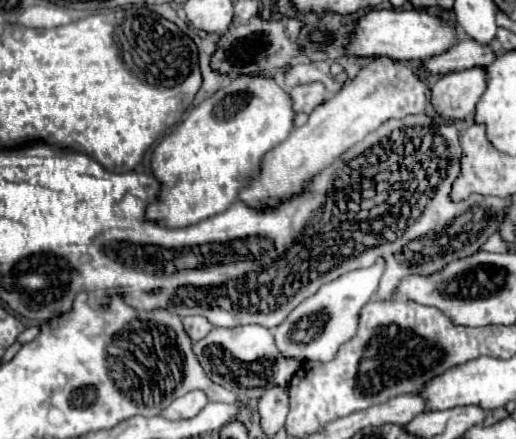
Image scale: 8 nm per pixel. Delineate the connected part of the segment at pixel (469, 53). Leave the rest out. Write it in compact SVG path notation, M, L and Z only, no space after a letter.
M464 39L456 43L446 55L438 55L438 59L428 59L426 69L428 73L450 73L450 71L460 71L460 69L470 69L476 65L490 65L494 63L496 53L492 43L478 43L474 39Z

